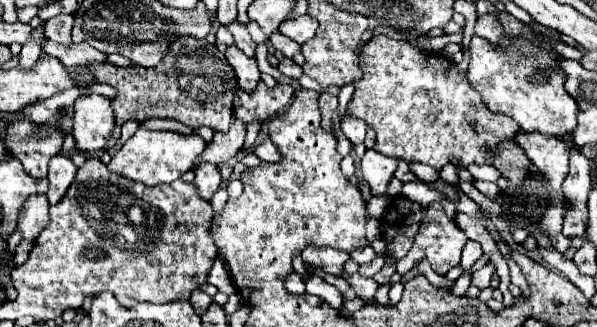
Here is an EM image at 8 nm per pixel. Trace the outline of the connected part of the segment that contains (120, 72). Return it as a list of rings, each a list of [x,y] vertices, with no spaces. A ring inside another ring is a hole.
[[[193,36],[177,38],[157,68],[113,66],[109,62],[91,62],[89,66],[95,70],[95,78],[99,78],[97,84],[109,84],[117,90],[117,96],[111,98],[117,126],[127,120],[145,122],[151,118],[175,118],[191,128],[207,126],[213,132],[227,132],[231,126],[237,80],[223,54],[207,40]]]

